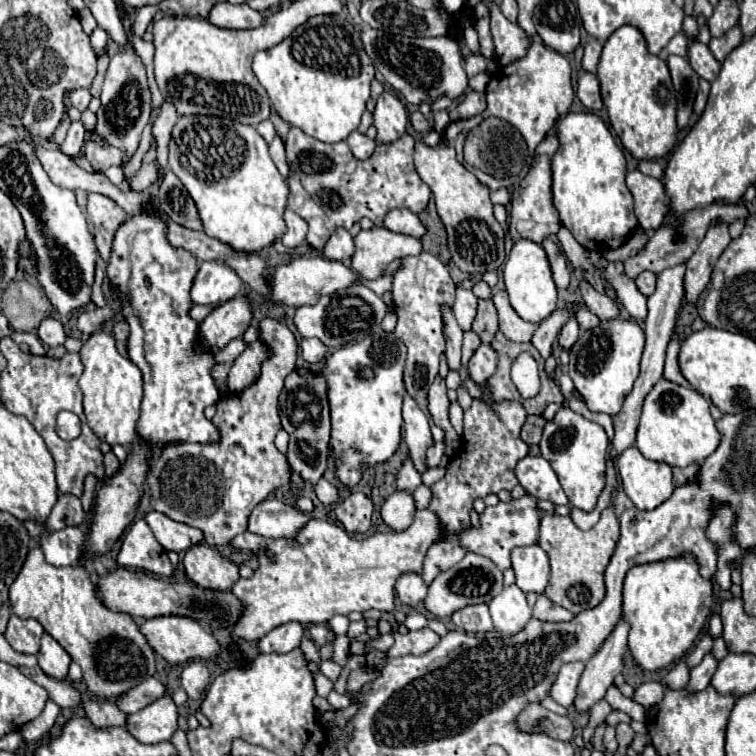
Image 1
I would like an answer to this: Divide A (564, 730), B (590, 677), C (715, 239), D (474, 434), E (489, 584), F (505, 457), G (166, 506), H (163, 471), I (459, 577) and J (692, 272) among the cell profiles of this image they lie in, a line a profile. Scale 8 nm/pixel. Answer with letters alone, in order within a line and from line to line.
A
B
C J
D F
E I
G H

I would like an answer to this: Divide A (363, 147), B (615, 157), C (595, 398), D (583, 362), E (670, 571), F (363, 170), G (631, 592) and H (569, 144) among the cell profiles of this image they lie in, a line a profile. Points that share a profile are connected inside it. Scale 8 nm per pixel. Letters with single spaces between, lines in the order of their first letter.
A
B H
C D
E G
F

